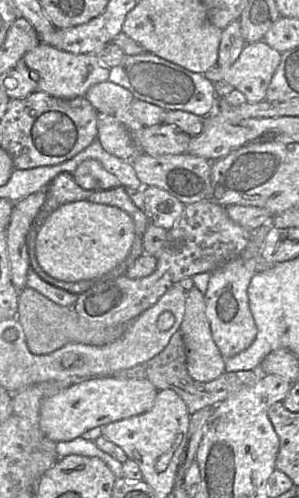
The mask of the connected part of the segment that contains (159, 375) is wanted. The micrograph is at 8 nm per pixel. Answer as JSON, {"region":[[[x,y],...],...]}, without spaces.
{"region":[[[177,331],[166,348],[151,360],[129,369],[115,372],[111,376],[126,379],[147,379],[159,391],[173,390],[187,405],[190,414],[194,414],[205,407],[215,407],[235,393],[253,387],[261,378],[258,370],[224,372],[219,378],[211,382],[195,381],[188,373],[186,348],[182,331]]]}

